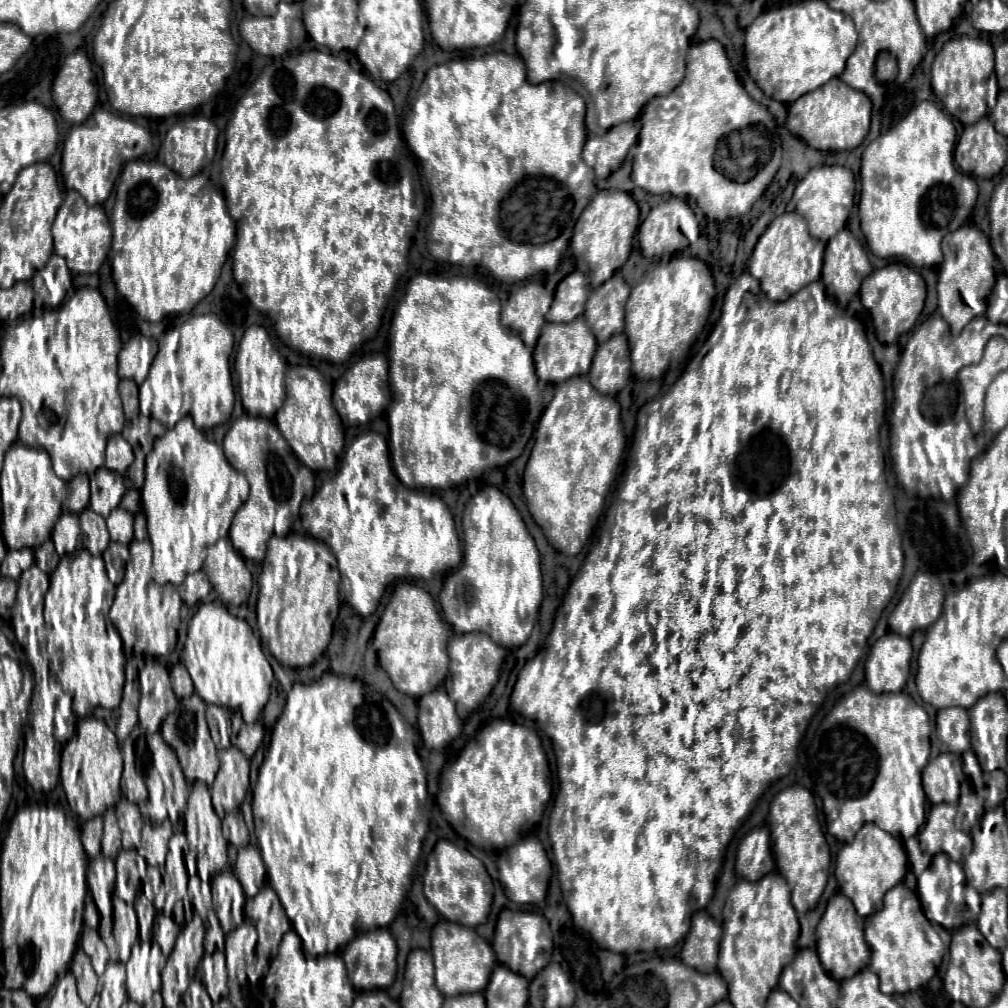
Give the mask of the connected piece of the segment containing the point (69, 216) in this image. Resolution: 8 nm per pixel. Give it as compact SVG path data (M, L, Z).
M69 190L65 194L63 204L57 212L53 222L53 240L55 240L55 254L67 260L67 266L73 274L95 274L107 252L111 248L111 224L105 210L101 206L89 206L81 198L79 192Z

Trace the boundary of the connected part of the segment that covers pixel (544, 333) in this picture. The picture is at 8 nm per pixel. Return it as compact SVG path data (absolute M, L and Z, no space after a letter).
M579 316L577 320L573 320L569 324L547 322L541 330L541 336L539 336L535 352L533 352L539 380L549 384L549 382L563 382L567 378L587 374L591 368L591 362L593 362L595 348L597 348L595 336L593 336L593 332L589 332L589 326L583 316Z

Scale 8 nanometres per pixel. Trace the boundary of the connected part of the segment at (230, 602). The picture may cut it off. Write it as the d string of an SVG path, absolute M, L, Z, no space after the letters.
M221 538L209 548L203 572L225 605L237 607L247 602L253 578L245 568L243 558L237 556L233 544L229 544L229 538Z

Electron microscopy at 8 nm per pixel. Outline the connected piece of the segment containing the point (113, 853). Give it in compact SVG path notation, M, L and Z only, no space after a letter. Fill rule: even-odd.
M109 808L109 812L105 812L103 818L105 818L105 834L103 834L103 842L101 842L103 854L107 858L117 858L117 854L121 850L121 832L119 832L119 826L115 820L115 810Z

